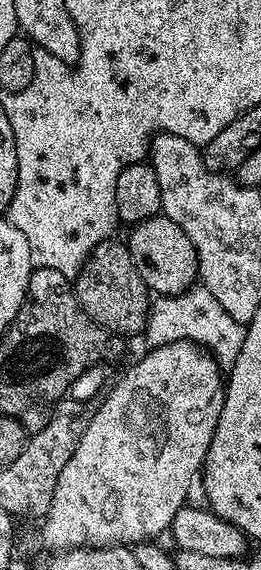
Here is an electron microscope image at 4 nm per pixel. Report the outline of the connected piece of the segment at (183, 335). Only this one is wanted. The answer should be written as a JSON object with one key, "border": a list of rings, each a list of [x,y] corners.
{"border":[[[203,284],[193,285],[191,290],[171,295],[170,300],[156,300],[148,307],[148,324],[143,337],[148,338],[148,346],[155,348],[175,342],[196,342],[209,351],[221,367],[231,368],[238,352],[242,352],[245,323],[234,320]]]}

